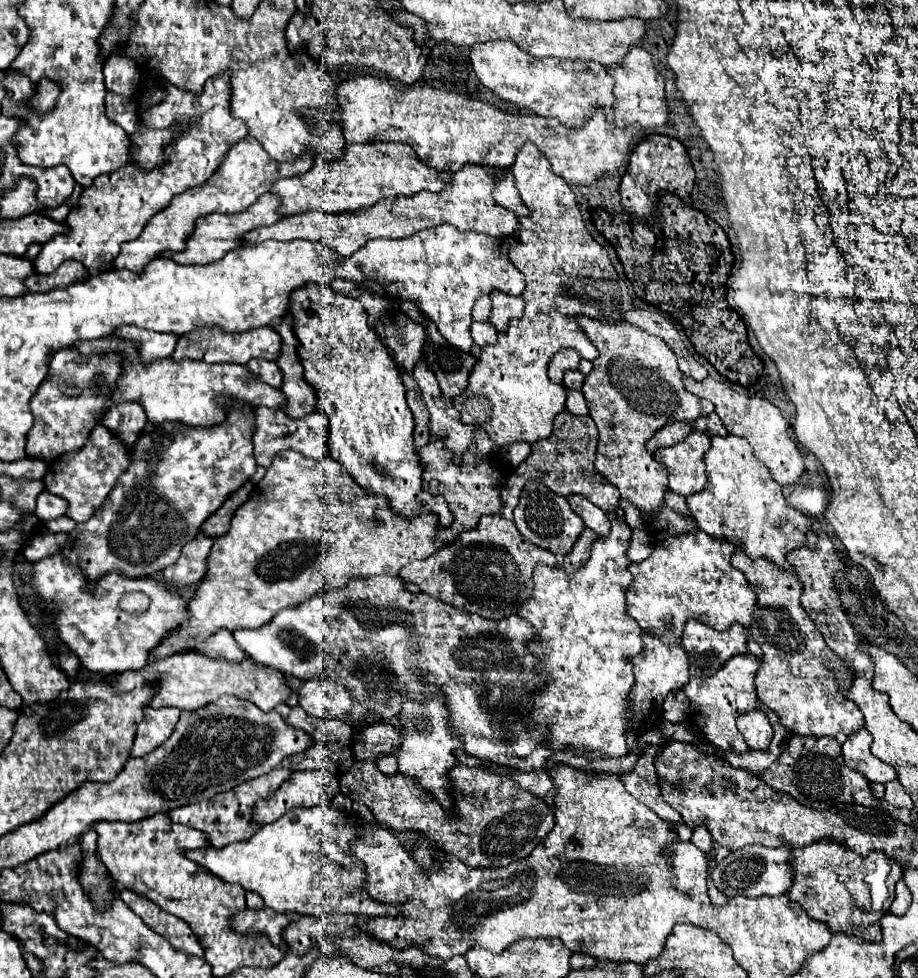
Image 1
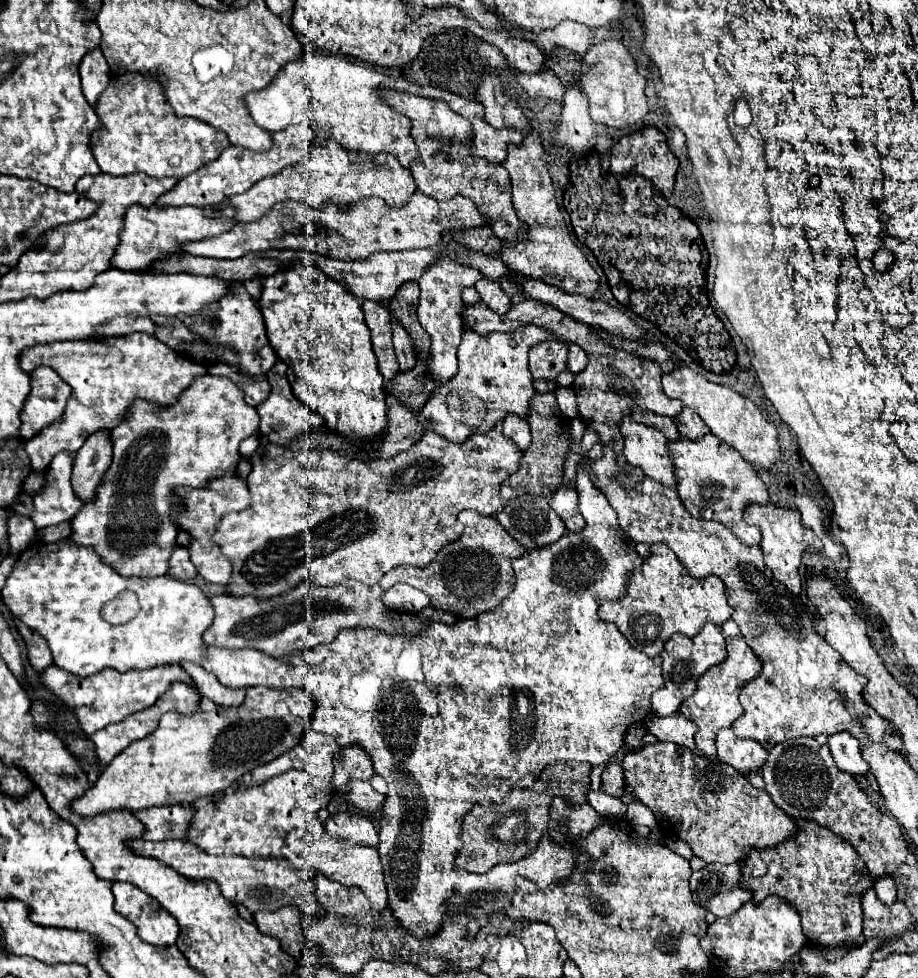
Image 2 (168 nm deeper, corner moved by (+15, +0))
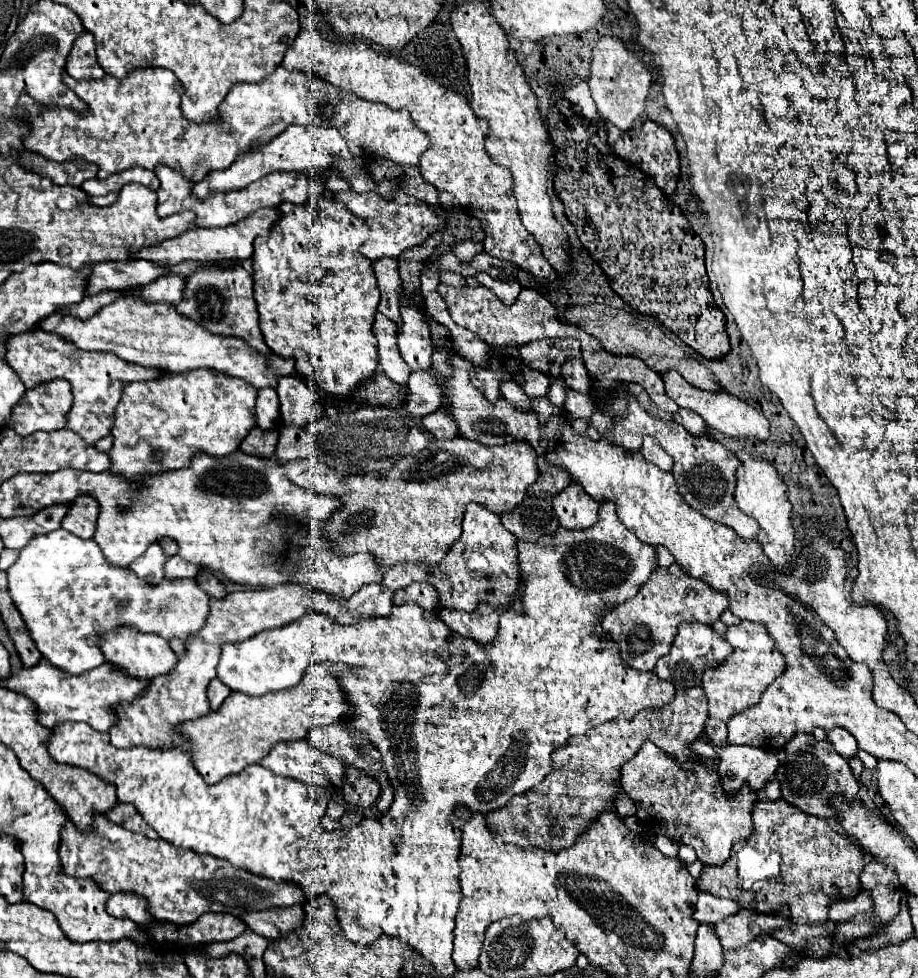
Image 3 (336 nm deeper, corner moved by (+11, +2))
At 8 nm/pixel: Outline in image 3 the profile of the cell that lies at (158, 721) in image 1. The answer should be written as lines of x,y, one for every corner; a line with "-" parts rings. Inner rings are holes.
375,583
361,587
351,599
341,599
305,585
277,585
271,589
235,591
227,595
227,599
211,599
205,627
185,641
185,655
177,659
177,667
173,667
173,671
167,675
153,677
149,681
149,691
145,691
141,699
135,699
129,703
129,707
121,707
121,711
117,711
117,723
109,729
111,745
119,749
137,745
157,749
181,747
183,735
179,735
175,727
185,721
209,715
211,711
211,707
207,707
207,683
215,677
215,667
219,663
223,643
245,641
265,629
289,625
307,611
321,611
337,623
355,623
357,619
389,613
393,607
391,599
393,593
385,585

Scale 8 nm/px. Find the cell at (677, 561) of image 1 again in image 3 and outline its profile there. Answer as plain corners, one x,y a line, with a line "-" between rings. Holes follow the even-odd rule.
673,563
669,569
657,567
633,599
613,607
609,615
603,617
601,639
611,639
617,643
621,659
625,659
627,667
633,667
635,671
653,671
657,659
671,649
679,623
697,621
711,625
725,609
727,597
721,591
711,589
701,579
685,575
685,571

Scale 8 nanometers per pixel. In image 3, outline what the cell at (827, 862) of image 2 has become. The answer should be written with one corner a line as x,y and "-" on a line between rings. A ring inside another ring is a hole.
761,799
753,807
753,833
747,841
741,841
733,845
731,857
721,865
721,867
709,867
705,865
701,871
701,883
697,889
731,899
739,903
739,907
765,913
765,915
785,915
781,911
781,905
787,905
787,919
791,923
825,923
827,919
827,909
833,901
837,899
851,899
855,893
859,893
859,873
865,867
865,853
857,849
849,837
839,835
825,819
813,817
803,813
801,809
785,803
783,799
771,801
771,799
-
745,849
743,855
743,873
739,869
739,851

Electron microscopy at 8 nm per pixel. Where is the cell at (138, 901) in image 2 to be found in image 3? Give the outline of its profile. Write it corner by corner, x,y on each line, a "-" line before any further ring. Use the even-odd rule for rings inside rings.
111,895
109,903
105,905
105,909
109,911
109,915
115,917
123,917
123,919
131,919
137,925
145,925
145,923
153,923
153,917
147,911
147,901
141,899
139,895

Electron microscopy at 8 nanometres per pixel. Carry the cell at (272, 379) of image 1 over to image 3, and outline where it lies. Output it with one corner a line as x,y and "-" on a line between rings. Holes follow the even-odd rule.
261,389
259,397
257,397
257,407
255,407
255,417
257,417
257,425
261,429
273,429
279,421
281,415
277,415
279,411
279,399
275,389

